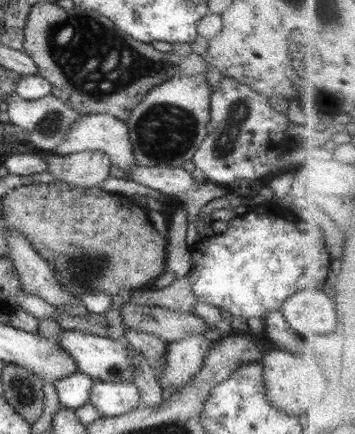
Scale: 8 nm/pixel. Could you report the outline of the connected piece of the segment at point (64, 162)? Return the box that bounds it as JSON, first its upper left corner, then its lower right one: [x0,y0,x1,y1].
[45,151,110,190]

